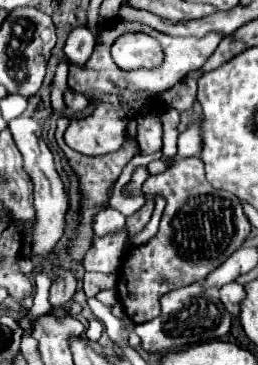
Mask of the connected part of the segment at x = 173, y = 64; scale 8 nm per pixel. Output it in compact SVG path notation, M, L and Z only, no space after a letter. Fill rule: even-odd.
M111 20L105 24L103 36L101 36L101 44L95 48L93 56L87 60L85 68L77 68L77 66L69 66L69 88L75 92L85 94L91 102L97 102L95 112L89 118L77 120L75 124L71 124L65 132L65 142L71 144L71 148L75 152L81 152L85 156L101 156L101 154L109 154L121 148L121 142L125 140L127 134L127 126L129 120L135 118L131 114L129 108L129 100L141 98L135 94L135 90L151 90L151 92L161 92L161 90L169 90L173 88L177 82L181 82L191 70L201 68L207 58L215 52L215 48L219 46L221 38L217 38L217 34L207 34L205 38L173 38L167 34L161 34L145 24L139 22L121 22L121 20ZM132 30L141 30L153 38L159 40L159 44L165 50L165 60L161 66L151 69L137 70L121 70L117 66L113 58L111 58L111 46L113 42L127 34ZM127 112L127 114L125 114Z

